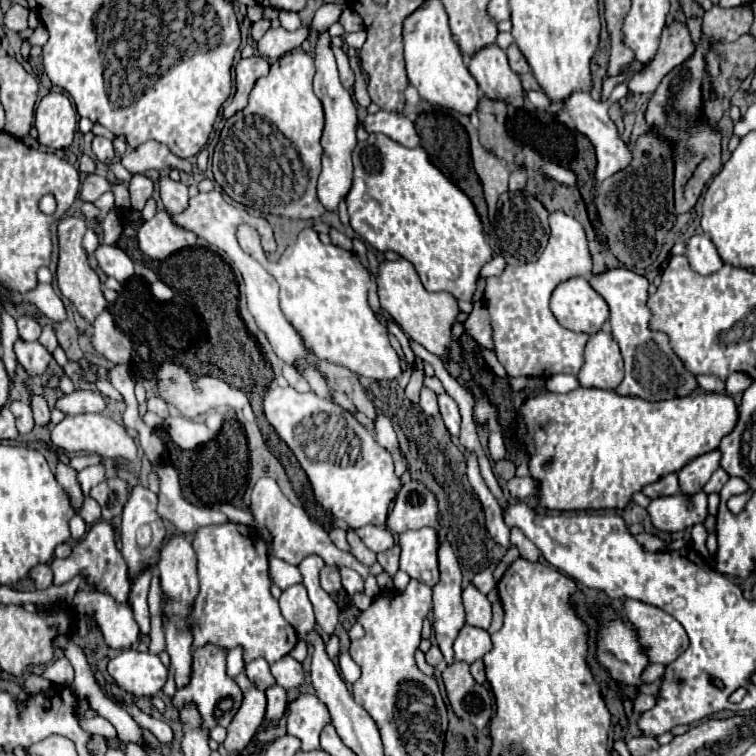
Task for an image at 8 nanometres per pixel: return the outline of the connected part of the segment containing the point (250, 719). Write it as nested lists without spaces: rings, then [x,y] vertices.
[[[244,672],[238,674],[234,680],[240,686],[240,690],[244,690],[244,702],[228,726],[224,748],[228,752],[242,752],[264,720],[266,696],[246,678]]]

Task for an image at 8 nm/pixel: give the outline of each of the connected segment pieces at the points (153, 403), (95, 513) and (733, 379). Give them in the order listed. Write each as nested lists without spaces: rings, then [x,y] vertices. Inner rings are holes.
[[[150,398],[146,404],[148,404],[148,412],[158,414],[160,418],[166,418],[166,416],[168,416],[168,404],[166,404],[164,400],[160,400],[160,398]]]
[[[88,496],[88,500],[84,502],[84,508],[82,508],[80,516],[84,518],[84,522],[86,522],[88,526],[90,526],[90,524],[94,524],[94,522],[98,522],[98,520],[102,518],[102,512],[100,512],[98,502],[96,502],[96,500],[92,500],[92,498]]]
[[[742,372],[730,374],[728,380],[726,380],[726,394],[730,394],[730,396],[740,394],[740,392],[744,392],[750,384],[752,384],[752,378],[748,378],[746,374],[742,374]]]

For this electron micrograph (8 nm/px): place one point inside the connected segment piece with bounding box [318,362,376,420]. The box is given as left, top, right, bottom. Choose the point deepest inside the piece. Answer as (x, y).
(341, 378)

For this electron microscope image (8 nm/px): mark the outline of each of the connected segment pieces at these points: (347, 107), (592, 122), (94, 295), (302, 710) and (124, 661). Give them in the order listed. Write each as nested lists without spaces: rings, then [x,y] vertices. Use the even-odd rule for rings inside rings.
[[[328,32],[318,36],[316,42],[316,76],[314,76],[314,94],[320,98],[326,114],[326,126],[322,132],[322,172],[318,178],[318,200],[328,212],[338,212],[338,204],[346,198],[348,190],[352,188],[352,158],[350,152],[356,146],[356,108],[348,94],[348,90],[340,84],[336,60],[330,50],[330,36]]]
[[[626,82],[616,86],[606,102],[596,102],[592,100],[590,94],[586,92],[576,92],[566,100],[566,112],[570,114],[574,126],[578,132],[586,134],[590,138],[590,142],[596,148],[596,158],[598,158],[598,166],[596,166],[596,180],[602,182],[604,178],[610,178],[612,174],[616,174],[616,170],[624,170],[624,166],[628,166],[628,162],[632,162],[632,148],[620,138],[616,124],[610,120],[608,116],[608,108],[616,101],[620,101],[626,96],[629,88]]]
[[[66,216],[58,224],[58,244],[60,244],[60,258],[58,258],[58,270],[56,280],[62,296],[66,296],[80,316],[92,324],[92,320],[106,308],[106,298],[102,294],[102,282],[96,274],[96,270],[88,264],[88,254],[82,246],[82,236],[86,232],[86,222],[76,216]]]
[[[300,694],[286,704],[286,728],[288,734],[302,740],[302,750],[320,748],[318,736],[330,722],[330,712],[314,694]]]
[[[128,648],[110,658],[108,674],[122,692],[134,698],[146,698],[162,690],[168,670],[158,656]]]

